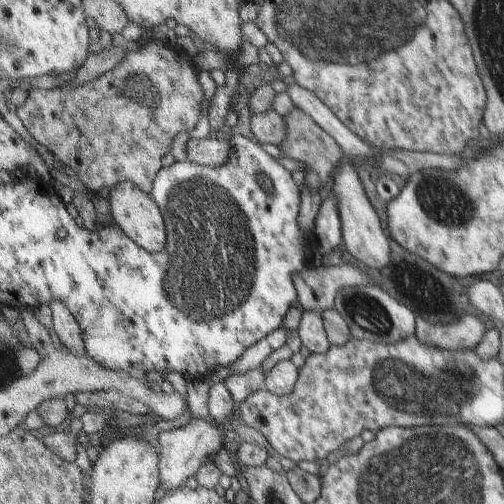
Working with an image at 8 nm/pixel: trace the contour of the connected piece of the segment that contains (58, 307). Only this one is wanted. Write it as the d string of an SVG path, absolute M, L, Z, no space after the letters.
M51 301L47 306L51 310L52 327L62 348L79 357L85 354L81 333L73 315L62 302Z

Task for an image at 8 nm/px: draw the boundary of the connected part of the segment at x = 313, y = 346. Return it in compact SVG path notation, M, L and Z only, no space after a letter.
M303 310L296 332L303 346L310 353L325 352L331 345L326 337L322 316L318 310Z

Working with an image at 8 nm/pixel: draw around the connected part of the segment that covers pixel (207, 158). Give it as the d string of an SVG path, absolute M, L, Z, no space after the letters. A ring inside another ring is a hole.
M215 136L202 139L189 139L186 144L186 159L197 165L219 166L228 159L228 150L232 142Z

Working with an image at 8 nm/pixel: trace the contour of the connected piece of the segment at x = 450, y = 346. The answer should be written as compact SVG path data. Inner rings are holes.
M463 315L453 324L432 325L419 316L414 317L414 337L421 344L446 351L469 351L477 346L485 329L481 321Z

